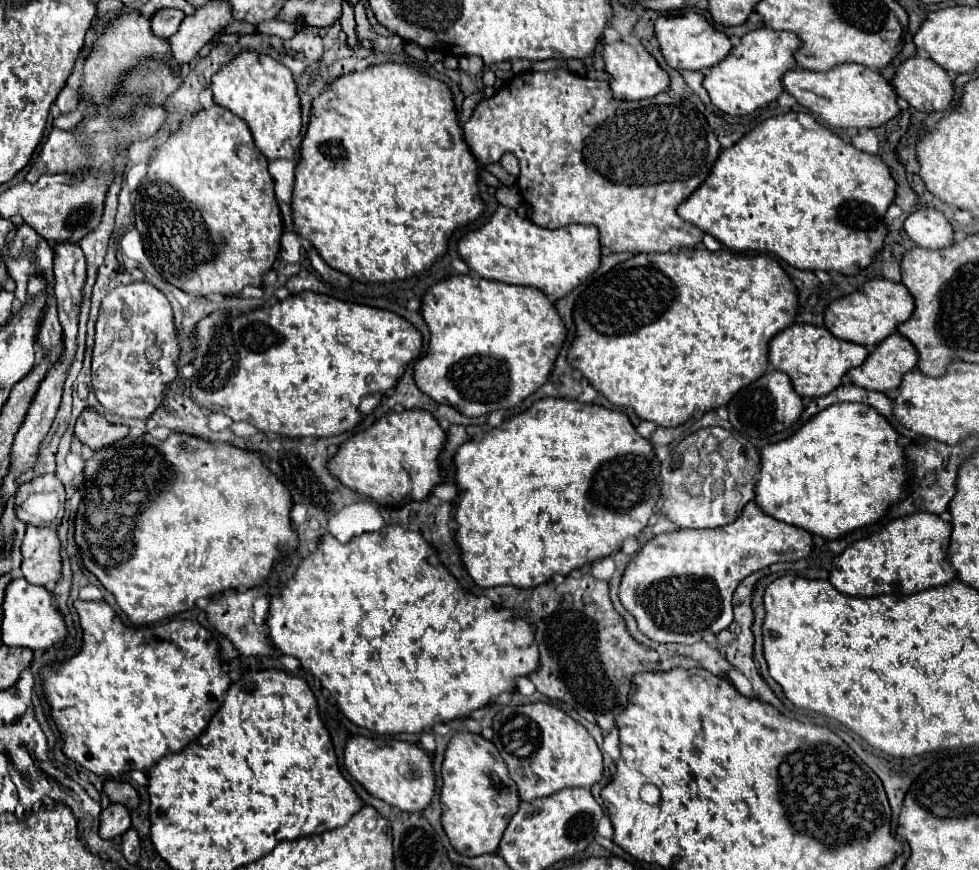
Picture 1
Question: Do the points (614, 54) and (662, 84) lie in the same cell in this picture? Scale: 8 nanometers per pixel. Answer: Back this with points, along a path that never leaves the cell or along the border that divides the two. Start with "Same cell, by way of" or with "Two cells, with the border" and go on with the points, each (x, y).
Same cell, by way of (614, 56)

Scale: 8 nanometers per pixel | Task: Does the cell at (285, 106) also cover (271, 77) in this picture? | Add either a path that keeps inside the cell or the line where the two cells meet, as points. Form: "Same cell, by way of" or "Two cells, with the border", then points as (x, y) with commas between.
Same cell, by way of (285, 89)

